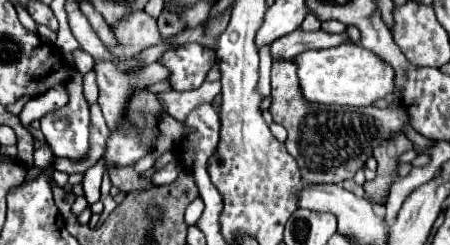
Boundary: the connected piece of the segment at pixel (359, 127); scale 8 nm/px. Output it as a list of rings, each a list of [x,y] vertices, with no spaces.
[[[273,61],[271,67],[271,115],[273,121],[283,125],[289,133],[285,147],[287,151],[297,159],[297,165],[301,169],[303,183],[341,183],[345,179],[353,179],[353,175],[365,165],[367,157],[371,157],[373,149],[383,143],[383,139],[393,139],[399,133],[405,133],[405,125],[409,125],[407,111],[403,107],[339,107],[339,105],[321,105],[309,103],[303,99],[303,93],[299,91],[299,77],[297,67],[293,61]]]

